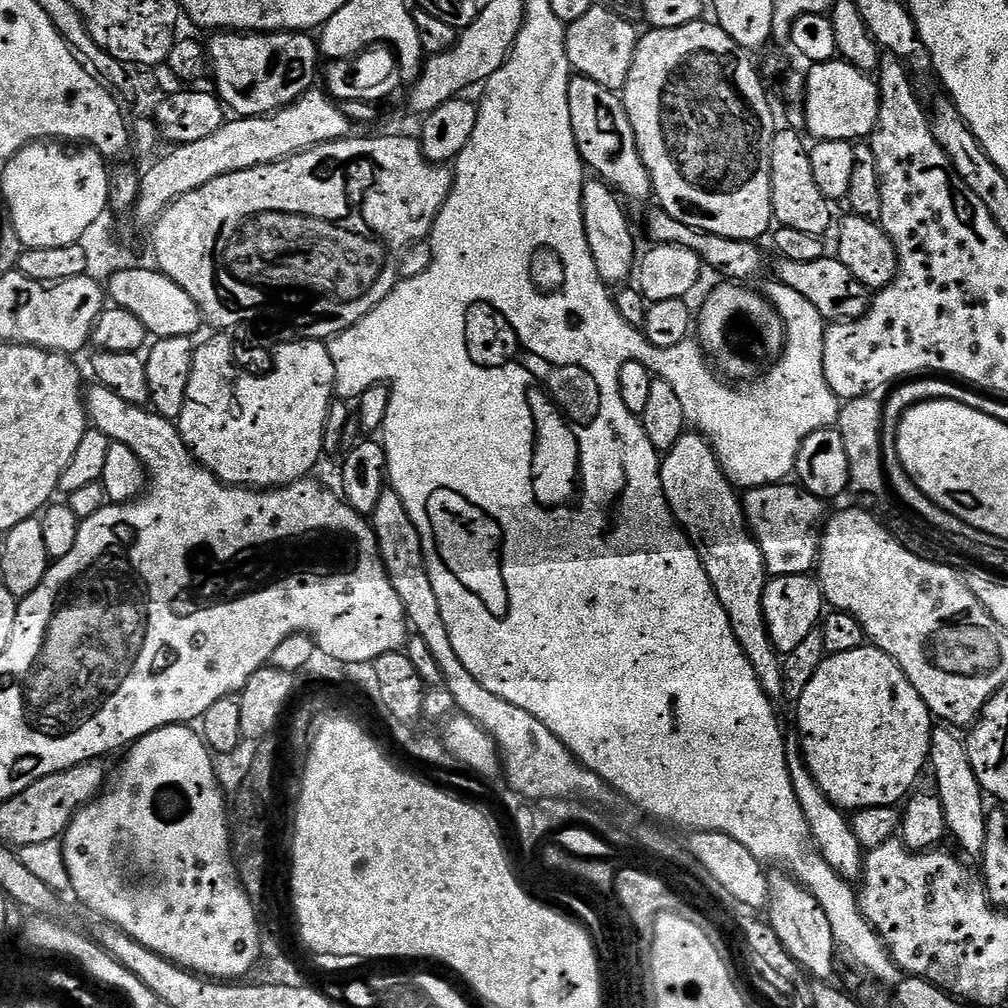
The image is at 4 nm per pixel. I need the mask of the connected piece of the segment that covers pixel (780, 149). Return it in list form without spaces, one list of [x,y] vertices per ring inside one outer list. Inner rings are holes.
[[[781,127],[776,133],[770,146],[770,174],[772,175],[772,214],[775,223],[781,228],[790,230],[803,230],[806,234],[824,236],[827,228],[833,227],[832,208],[833,205],[818,190],[818,182],[814,178],[814,169],[810,166],[810,148],[806,143],[805,137],[795,132],[792,128]]]

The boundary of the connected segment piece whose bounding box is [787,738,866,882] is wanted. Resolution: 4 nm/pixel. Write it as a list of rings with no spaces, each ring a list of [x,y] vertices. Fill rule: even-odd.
[[[799,739],[787,741],[788,769],[790,782],[794,786],[794,798],[798,798],[798,806],[802,806],[802,814],[806,814],[806,826],[812,831],[812,843],[822,858],[830,862],[830,866],[842,879],[856,882],[864,874],[864,858],[866,849],[854,838],[851,819],[826,794],[822,794],[822,786],[814,782],[814,774],[810,774],[808,763],[804,761],[804,754],[800,750]]]

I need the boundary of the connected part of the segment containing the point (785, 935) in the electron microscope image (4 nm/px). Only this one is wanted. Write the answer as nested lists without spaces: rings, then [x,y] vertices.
[[[776,870],[769,875],[766,920],[772,925],[774,934],[778,934],[790,958],[813,981],[828,982],[833,979],[831,976],[836,968],[838,949],[834,942],[834,930],[830,930],[830,922],[826,918],[826,910],[818,906],[818,898],[814,898],[814,894],[810,894],[795,877],[784,870]]]

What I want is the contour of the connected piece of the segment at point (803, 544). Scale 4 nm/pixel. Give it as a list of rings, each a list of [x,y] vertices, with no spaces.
[[[781,482],[747,489],[742,503],[748,528],[762,550],[769,577],[807,576],[817,567],[820,537],[826,523],[825,501],[801,488],[799,483]]]

